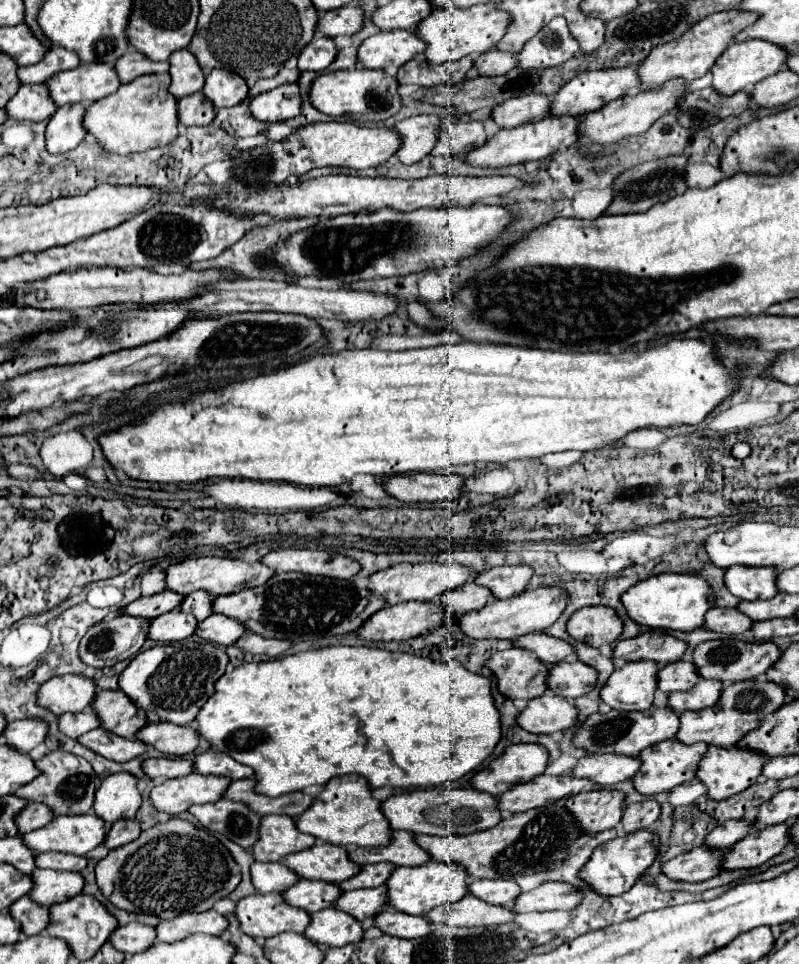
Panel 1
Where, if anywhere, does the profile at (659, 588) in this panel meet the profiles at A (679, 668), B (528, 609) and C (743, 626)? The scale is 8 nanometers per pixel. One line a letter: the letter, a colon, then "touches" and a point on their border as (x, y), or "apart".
A: apart
B: apart
C: touches (705, 615)

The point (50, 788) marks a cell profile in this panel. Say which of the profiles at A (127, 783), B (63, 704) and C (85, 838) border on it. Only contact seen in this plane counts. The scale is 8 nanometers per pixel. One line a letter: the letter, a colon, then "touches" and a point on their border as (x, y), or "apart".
A: touches (93, 800)
B: apart
C: touches (73, 814)

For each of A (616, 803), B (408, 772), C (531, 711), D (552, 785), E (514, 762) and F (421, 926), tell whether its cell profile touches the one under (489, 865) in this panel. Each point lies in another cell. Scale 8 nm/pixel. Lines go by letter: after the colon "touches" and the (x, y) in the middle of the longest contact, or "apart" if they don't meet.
A: touches (575, 817)
B: apart
C: apart
D: touches (535, 807)
E: apart
F: apart

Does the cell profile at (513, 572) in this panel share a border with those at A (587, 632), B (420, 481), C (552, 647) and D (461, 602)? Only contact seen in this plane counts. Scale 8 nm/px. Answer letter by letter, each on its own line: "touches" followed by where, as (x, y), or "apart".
A: apart
B: apart
C: apart
D: touches (485, 587)

